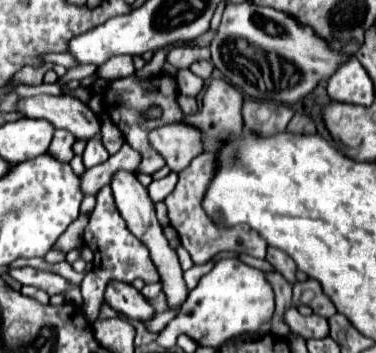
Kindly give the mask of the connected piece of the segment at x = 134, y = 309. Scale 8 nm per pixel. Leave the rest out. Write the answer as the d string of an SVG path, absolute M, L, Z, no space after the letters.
M110 282L106 286L104 300L118 314L124 314L126 318L132 318L132 320L148 320L154 314L146 298L134 286L124 282Z

